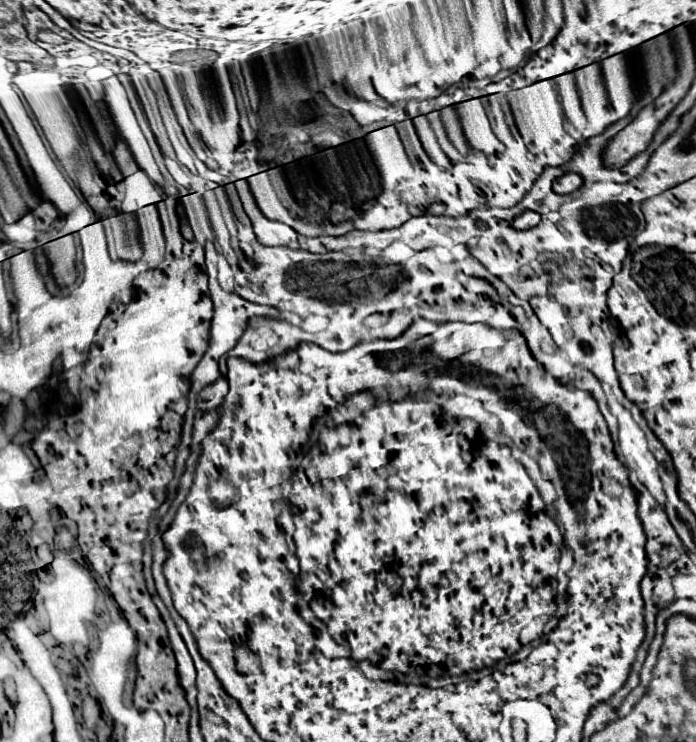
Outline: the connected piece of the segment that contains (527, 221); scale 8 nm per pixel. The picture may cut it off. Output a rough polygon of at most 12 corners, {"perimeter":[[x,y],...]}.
{"perimeter":[[525,211],[513,221],[515,229],[529,229],[541,221],[537,211]]}

